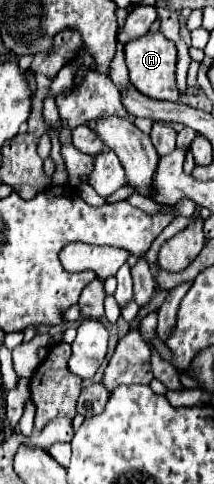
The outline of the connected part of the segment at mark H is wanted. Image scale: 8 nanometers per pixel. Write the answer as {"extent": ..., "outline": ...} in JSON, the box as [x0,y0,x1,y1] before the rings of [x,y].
{"extent":[126,33,180,101],"outline":[[[146,33],[144,37],[126,43],[126,65],[130,71],[130,83],[146,97],[152,99],[168,99],[176,101],[180,97],[180,91],[174,81],[176,73],[176,49],[170,39],[166,39],[162,33]]]}

